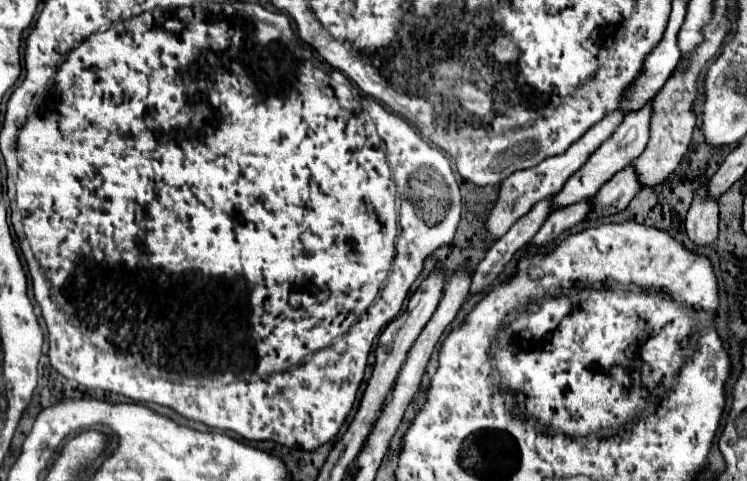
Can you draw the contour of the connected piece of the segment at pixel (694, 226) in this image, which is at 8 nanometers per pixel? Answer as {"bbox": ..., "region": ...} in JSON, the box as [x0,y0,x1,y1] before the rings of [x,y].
{"bbox":[685,185,719,247],"region":[[[705,185],[699,187],[695,191],[695,199],[693,205],[687,213],[687,221],[685,221],[685,229],[687,229],[687,237],[691,239],[693,245],[697,247],[705,247],[717,241],[717,225],[719,225],[719,209],[717,209],[717,201],[709,199],[705,195]]]}

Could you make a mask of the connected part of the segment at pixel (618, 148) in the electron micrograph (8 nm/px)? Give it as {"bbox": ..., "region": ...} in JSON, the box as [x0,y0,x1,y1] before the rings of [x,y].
{"bbox":[551,105,651,211],"region":[[[645,105],[641,111],[637,113],[629,113],[625,119],[623,119],[623,125],[619,125],[611,137],[605,139],[605,143],[599,145],[599,149],[587,159],[587,163],[567,179],[567,183],[563,185],[563,189],[555,195],[555,199],[551,201],[551,211],[557,211],[557,209],[563,209],[567,205],[573,205],[573,203],[581,203],[585,199],[589,199],[591,195],[595,195],[601,185],[605,181],[609,181],[617,171],[621,171],[623,167],[629,165],[629,161],[633,161],[635,157],[639,157],[647,145],[647,139],[649,139],[649,117],[651,117],[651,105]]]}

